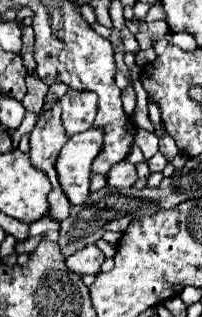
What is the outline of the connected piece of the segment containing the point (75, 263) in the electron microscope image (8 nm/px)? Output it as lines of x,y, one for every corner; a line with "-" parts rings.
89,244
83,250
79,250
79,252
75,252
73,256
67,258
67,268
71,272
79,274
79,276
83,276
83,274
99,274
103,260
105,260
103,252
95,244

